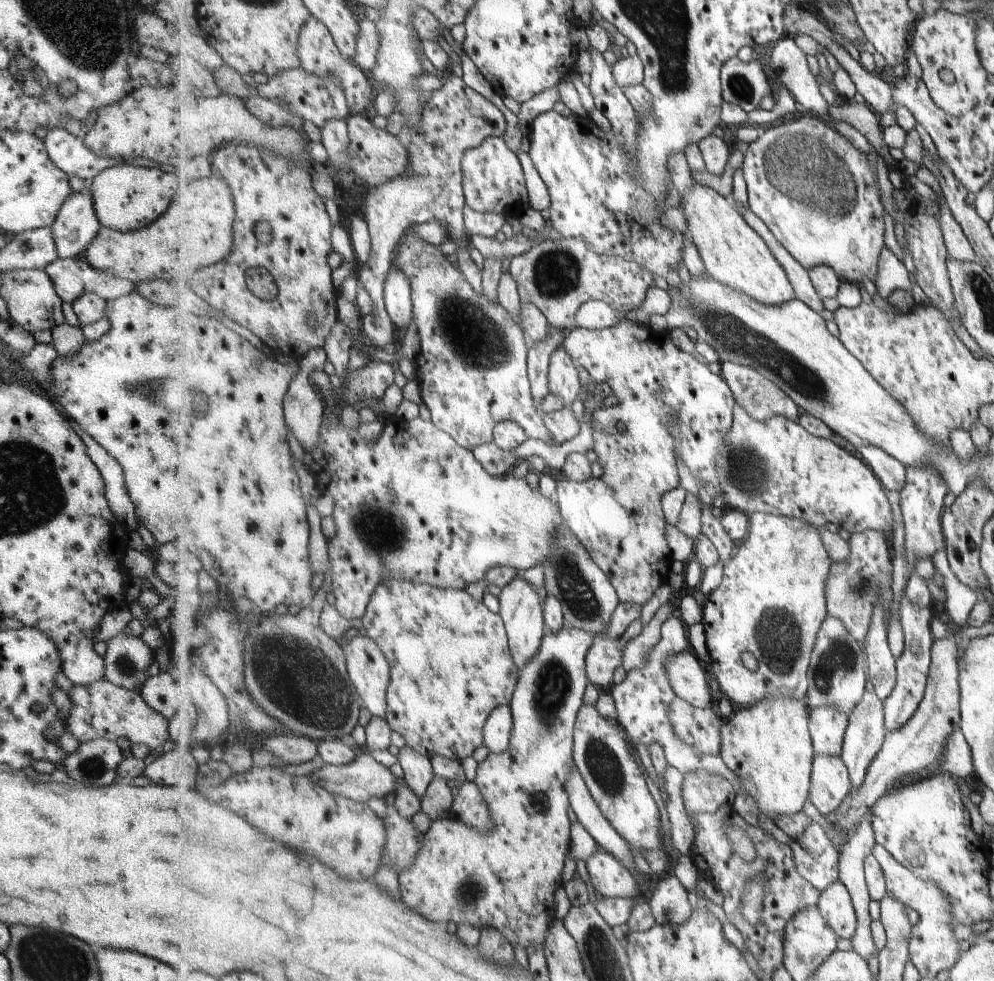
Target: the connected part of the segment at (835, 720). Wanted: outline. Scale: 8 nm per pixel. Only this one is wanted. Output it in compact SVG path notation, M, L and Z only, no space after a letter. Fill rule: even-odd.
M836 706L813 707L809 728L816 755L842 756L848 715Z

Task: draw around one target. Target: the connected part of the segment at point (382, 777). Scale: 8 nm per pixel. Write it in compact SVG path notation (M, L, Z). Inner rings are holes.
M365 750L354 762L345 764L345 766L323 765L312 773L312 777L319 786L327 788L329 792L361 803L366 803L373 797L384 799L391 792L397 791L399 784L399 781L393 776L393 772L387 766L383 766L381 762L377 762L373 758L373 754L368 754Z

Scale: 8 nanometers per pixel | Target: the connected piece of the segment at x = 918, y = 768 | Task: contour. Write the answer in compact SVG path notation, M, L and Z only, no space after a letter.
M946 614L942 616L950 625L951 636L943 640L934 640L932 649L932 664L925 697L911 721L903 728L888 732L883 748L867 772L865 782L854 788L835 814L828 816L839 830L845 830L850 836L855 832L864 818L871 812L877 800L890 788L907 783L915 777L921 777L933 769L941 760L947 740L957 730L962 730L960 721L960 664L959 646L955 634L959 627Z

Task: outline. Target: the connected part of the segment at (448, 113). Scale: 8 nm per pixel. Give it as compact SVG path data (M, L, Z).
M450 76L438 91L431 93L431 100L425 106L424 116L417 126L409 129L410 165L404 177L395 178L385 186L368 188L362 197L361 206L365 221L373 238L373 252L367 264L358 264L355 270L357 281L372 293L378 306L375 314L362 316L362 331L374 346L383 349L387 344L398 344L399 336L386 306L384 289L387 274L396 266L397 249L405 232L416 223L441 220L447 224L452 240L460 243L463 249L455 252L458 268L471 282L471 286L483 293L482 270L473 262L468 252L471 235L468 233L464 208L462 159L467 150L473 149L492 136L502 137L507 130L507 120L503 112L489 102L485 96L469 88L463 78Z

